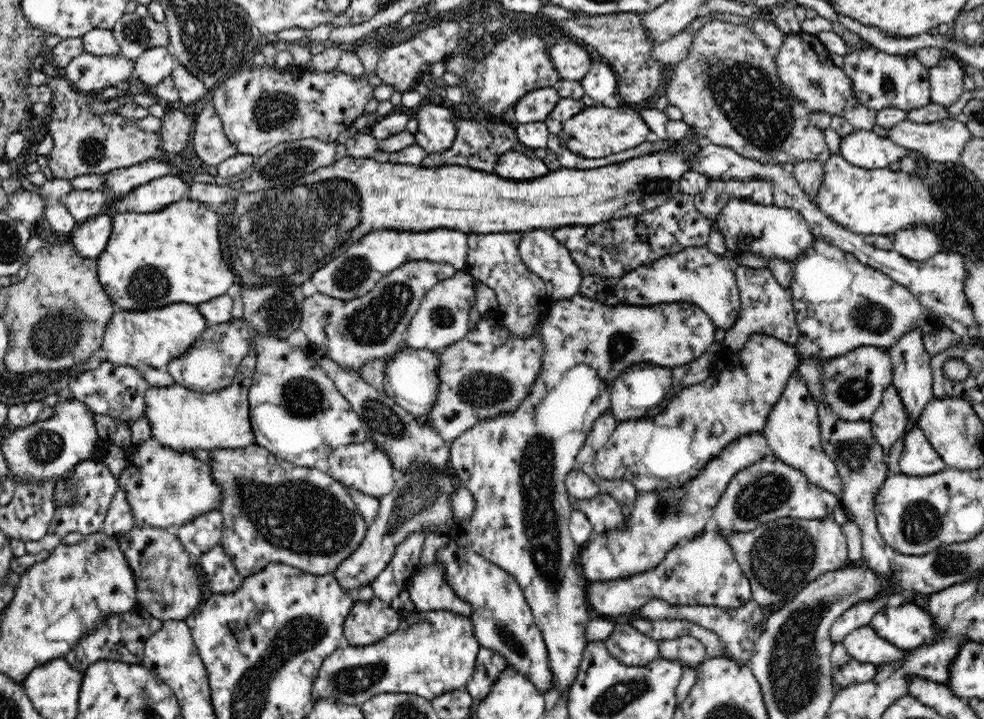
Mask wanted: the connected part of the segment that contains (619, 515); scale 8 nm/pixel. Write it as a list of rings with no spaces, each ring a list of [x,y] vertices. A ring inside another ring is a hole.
[[[605,493],[586,500],[571,499],[570,506],[572,511],[582,511],[588,517],[594,533],[605,533],[624,524],[625,514],[622,513],[620,504],[614,497]]]

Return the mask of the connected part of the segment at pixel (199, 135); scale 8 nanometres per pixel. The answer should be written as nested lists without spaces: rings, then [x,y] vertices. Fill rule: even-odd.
[[[211,104],[202,109],[195,125],[194,150],[203,162],[216,167],[220,162],[237,154],[236,147],[225,135],[221,118]]]

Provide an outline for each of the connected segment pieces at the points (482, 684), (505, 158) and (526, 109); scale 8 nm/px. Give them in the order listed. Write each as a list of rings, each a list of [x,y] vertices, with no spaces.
[[[480,647],[474,662],[474,670],[470,680],[465,684],[466,692],[471,698],[484,699],[489,693],[494,680],[498,678],[498,674],[508,668],[510,664],[506,658],[488,648]]]
[[[510,149],[496,158],[494,174],[514,181],[528,181],[550,172],[542,159],[529,158],[525,153]]]
[[[553,87],[531,91],[514,102],[514,120],[520,124],[542,122],[550,114],[558,98],[560,95]]]

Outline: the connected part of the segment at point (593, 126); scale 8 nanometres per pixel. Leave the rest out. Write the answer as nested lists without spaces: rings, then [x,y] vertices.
[[[593,104],[582,108],[582,112],[570,116],[563,124],[561,137],[564,144],[576,155],[584,158],[606,158],[610,154],[618,154],[630,148],[640,146],[651,136],[651,130],[640,112],[634,111],[629,104],[619,107],[607,107]]]

